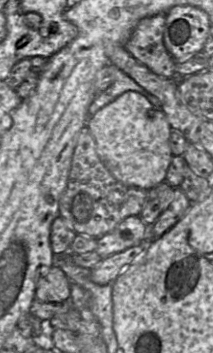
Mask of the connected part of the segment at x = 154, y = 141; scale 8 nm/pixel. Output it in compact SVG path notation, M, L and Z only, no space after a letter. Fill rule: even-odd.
M128 91L99 109L86 123L95 143L97 154L109 172L122 184L150 190L166 180L173 158L170 136L173 131L163 110L156 109L148 99L135 91Z

